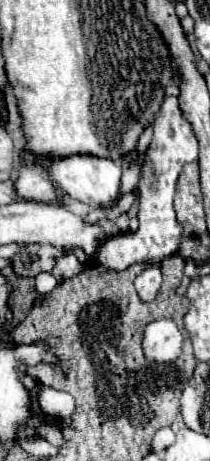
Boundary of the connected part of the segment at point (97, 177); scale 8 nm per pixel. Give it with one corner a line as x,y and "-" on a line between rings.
71,156
71,158
59,158
59,160
41,160
47,174
53,178
53,182
65,190
71,198
81,200
93,208
111,210
113,204
121,196
121,166
117,166
113,160
107,158
91,158
91,156

